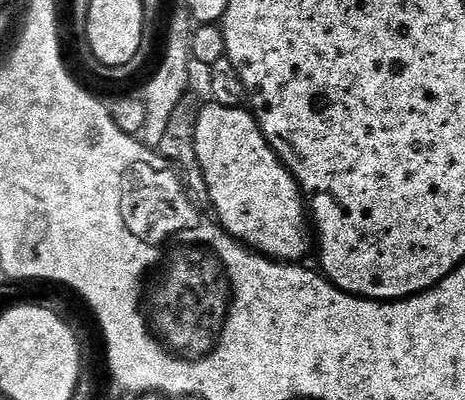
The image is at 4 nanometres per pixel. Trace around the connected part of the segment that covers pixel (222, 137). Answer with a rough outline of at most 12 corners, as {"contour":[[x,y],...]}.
{"contour":[[208,102],[195,145],[219,226],[298,264],[299,184],[254,114]]}

